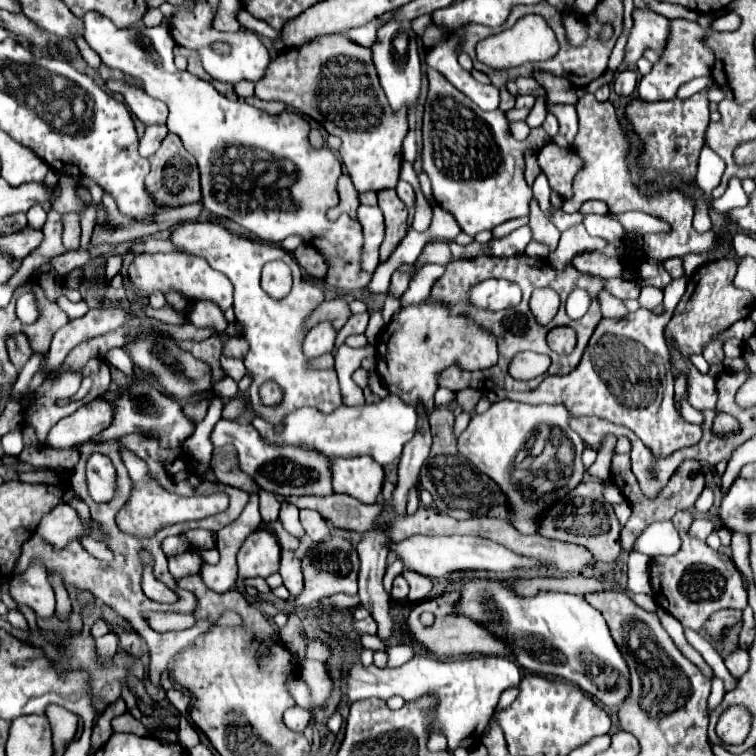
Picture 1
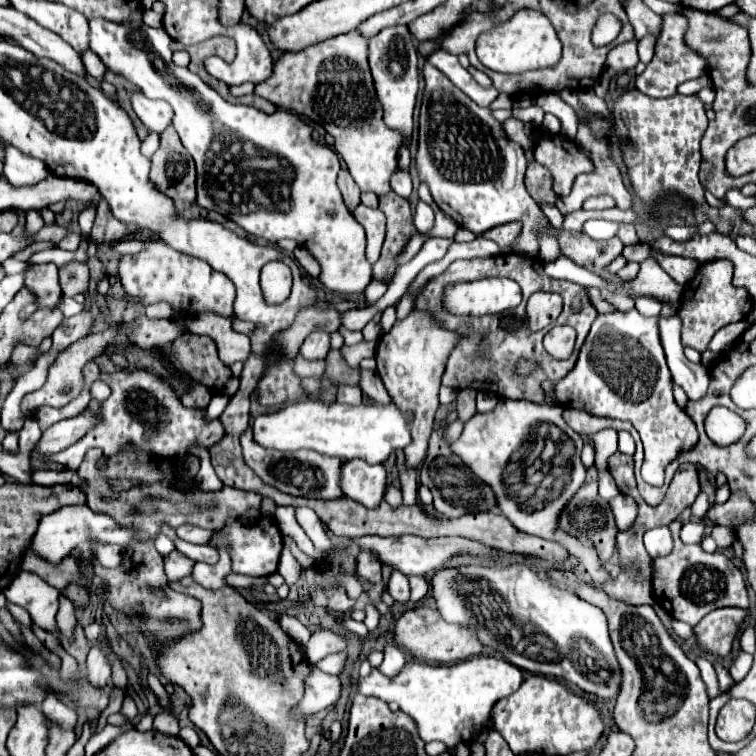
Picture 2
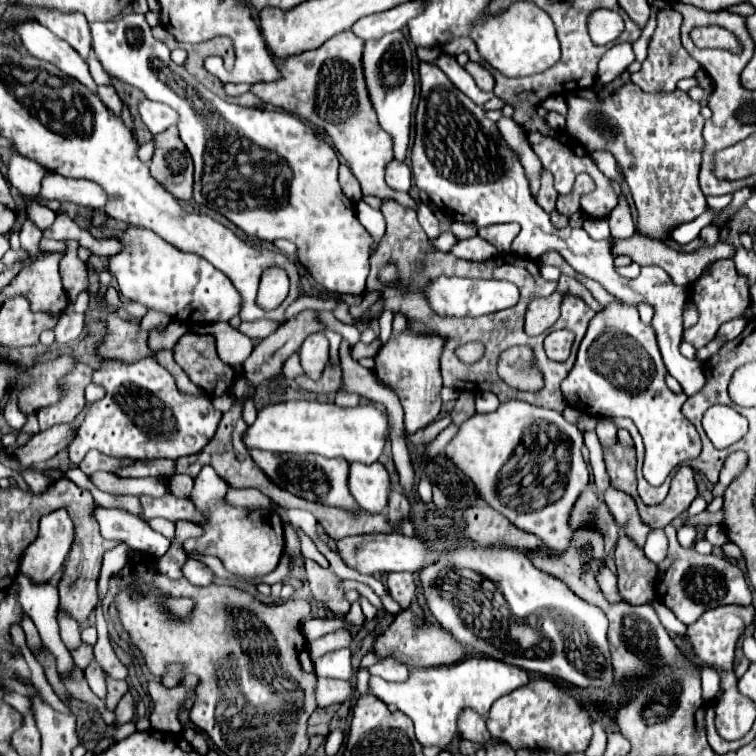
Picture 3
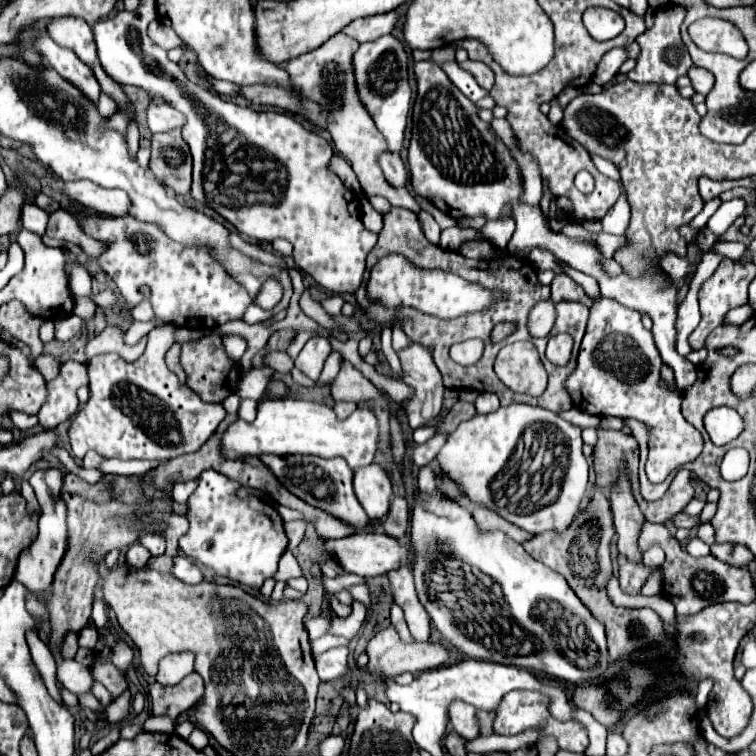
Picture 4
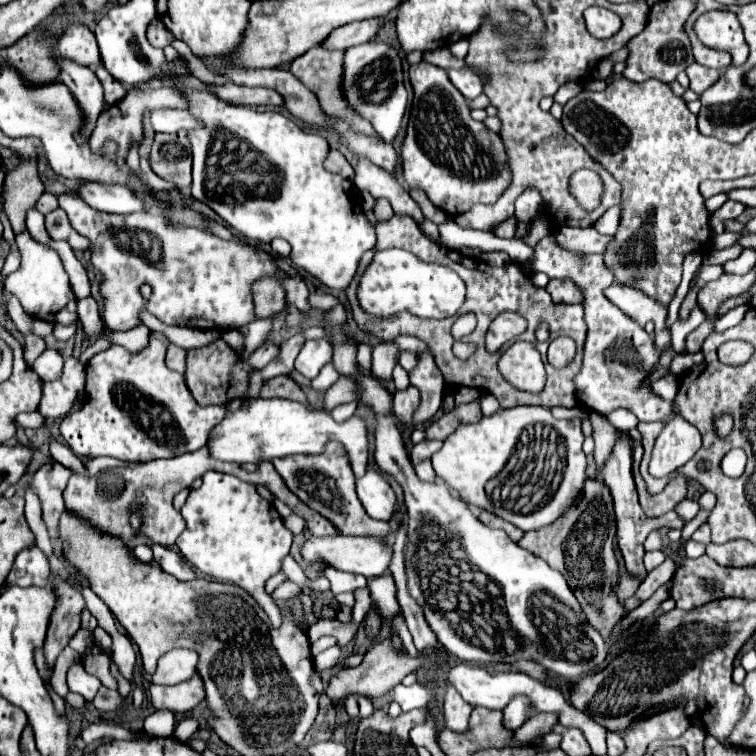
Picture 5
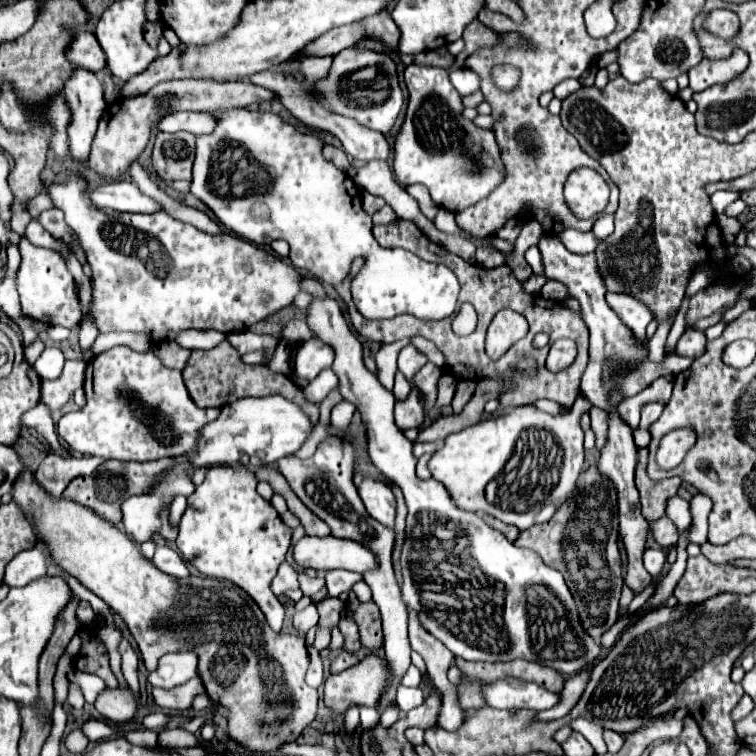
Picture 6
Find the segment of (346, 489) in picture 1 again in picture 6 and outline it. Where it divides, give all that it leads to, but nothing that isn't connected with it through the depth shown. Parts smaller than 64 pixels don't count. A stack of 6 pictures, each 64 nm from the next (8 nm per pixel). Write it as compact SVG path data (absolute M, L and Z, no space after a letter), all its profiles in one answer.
M364 478L358 486L360 498L372 518L382 522L384 526L394 526L396 518L396 498L388 484L376 478Z

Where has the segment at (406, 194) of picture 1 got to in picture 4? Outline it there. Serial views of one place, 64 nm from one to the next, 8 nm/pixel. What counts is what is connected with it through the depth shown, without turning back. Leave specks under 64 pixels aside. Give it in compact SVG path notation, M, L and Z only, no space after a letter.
M386 152L380 156L380 166L382 172L388 180L388 184L392 184L394 188L404 188L408 182L408 170L400 158L400 154L394 152Z

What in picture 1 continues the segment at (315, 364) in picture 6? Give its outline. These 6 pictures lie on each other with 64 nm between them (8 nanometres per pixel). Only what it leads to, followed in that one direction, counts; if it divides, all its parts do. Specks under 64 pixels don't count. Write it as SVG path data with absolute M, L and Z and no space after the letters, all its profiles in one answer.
M320 322L306 334L304 354L308 358L322 356L334 350L334 342L336 342L336 330L332 328L332 322Z

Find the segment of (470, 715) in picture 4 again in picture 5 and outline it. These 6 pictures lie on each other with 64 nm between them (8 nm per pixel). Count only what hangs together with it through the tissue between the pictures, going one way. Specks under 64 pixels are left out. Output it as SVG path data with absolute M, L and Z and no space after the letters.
M448 686L444 694L444 724L450 730L466 732L470 728L468 726L470 714L472 714L472 706L464 702L462 696L452 686Z

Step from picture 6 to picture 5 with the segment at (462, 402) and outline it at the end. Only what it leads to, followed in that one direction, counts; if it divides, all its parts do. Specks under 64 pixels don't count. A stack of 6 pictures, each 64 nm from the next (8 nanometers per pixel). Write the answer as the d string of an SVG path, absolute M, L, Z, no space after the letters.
M464 386L464 388L456 390L454 400L456 400L456 404L462 404L462 402L474 402L478 396L480 396L480 390L476 390L472 386Z

